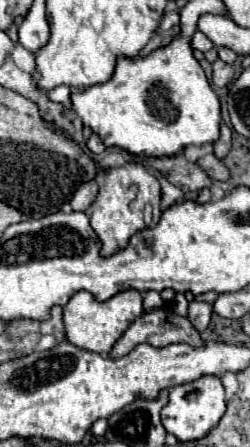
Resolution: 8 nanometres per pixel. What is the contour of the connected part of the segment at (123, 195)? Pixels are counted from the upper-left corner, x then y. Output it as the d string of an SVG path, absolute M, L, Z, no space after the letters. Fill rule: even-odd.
M128 163L124 167L116 167L116 169L108 171L104 183L100 185L98 197L90 207L92 209L90 225L102 241L102 249L100 249L102 257L110 257L116 251L124 249L128 245L130 237L146 227L146 223L144 223L146 203L150 203L154 209L152 223L158 223L158 217L160 217L160 183L154 175L150 175L144 169L144 165Z

